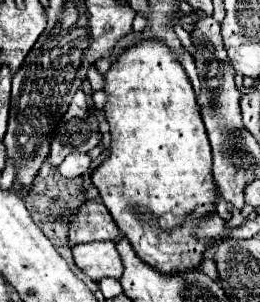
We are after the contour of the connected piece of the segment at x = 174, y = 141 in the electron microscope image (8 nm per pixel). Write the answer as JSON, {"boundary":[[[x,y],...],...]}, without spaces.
{"boundary":[[[142,39],[124,49],[104,75],[106,105],[104,115],[110,125],[110,153],[92,171],[92,183],[98,189],[102,203],[118,223],[122,235],[132,243],[134,251],[164,273],[194,269],[200,265],[208,239],[192,237],[194,221],[208,215],[214,207],[214,179],[210,173],[212,155],[204,123],[200,119],[192,83],[176,59],[174,51],[160,39]]]}

